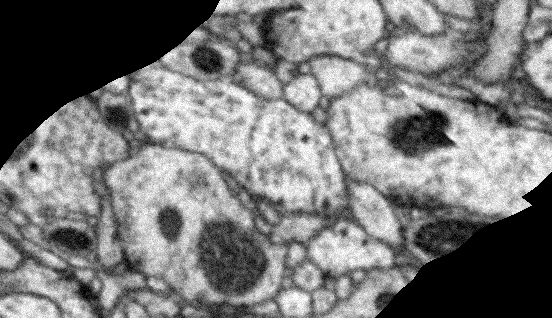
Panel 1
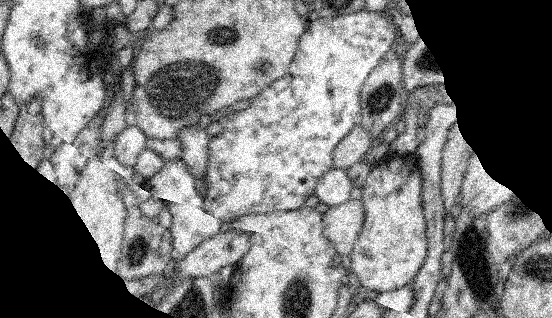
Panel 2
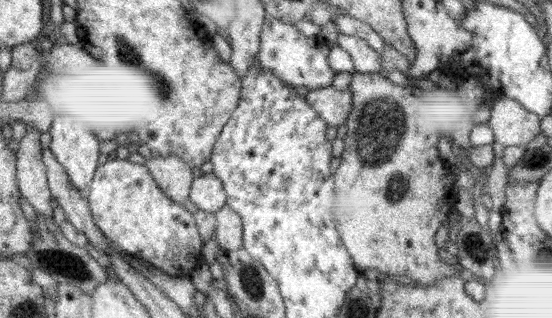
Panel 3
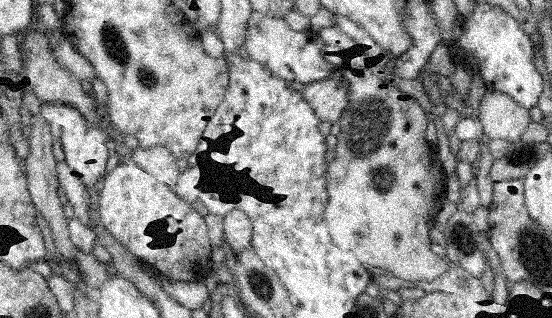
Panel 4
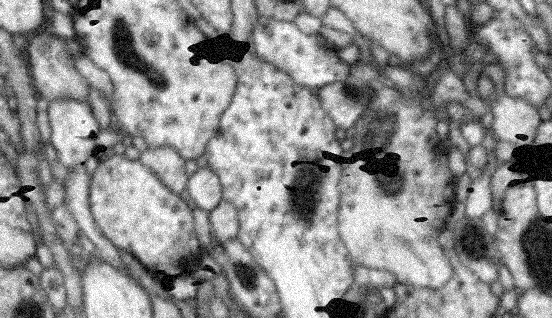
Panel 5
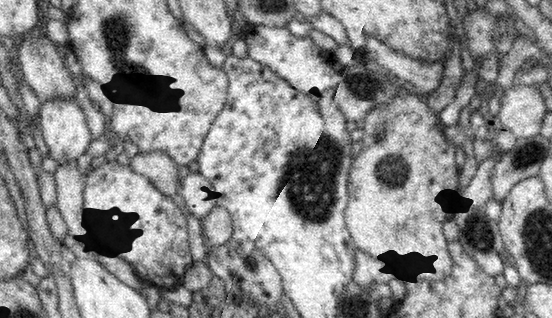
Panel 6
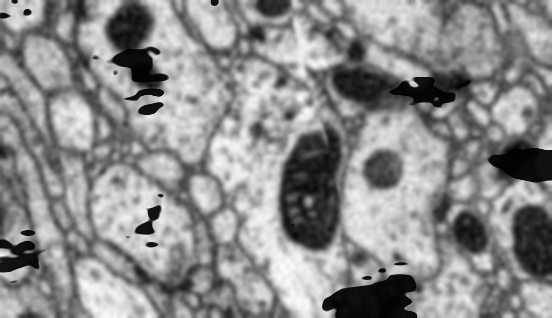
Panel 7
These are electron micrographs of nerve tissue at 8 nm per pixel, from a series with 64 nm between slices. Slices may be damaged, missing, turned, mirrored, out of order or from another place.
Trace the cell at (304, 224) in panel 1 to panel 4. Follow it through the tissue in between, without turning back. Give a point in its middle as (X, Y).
(329, 98)

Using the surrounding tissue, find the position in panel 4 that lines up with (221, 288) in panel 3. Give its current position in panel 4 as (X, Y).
(232, 293)

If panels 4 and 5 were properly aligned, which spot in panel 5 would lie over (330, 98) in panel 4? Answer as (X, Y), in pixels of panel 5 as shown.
(341, 103)

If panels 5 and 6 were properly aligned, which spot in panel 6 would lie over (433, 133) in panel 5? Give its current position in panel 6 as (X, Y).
(439, 124)

